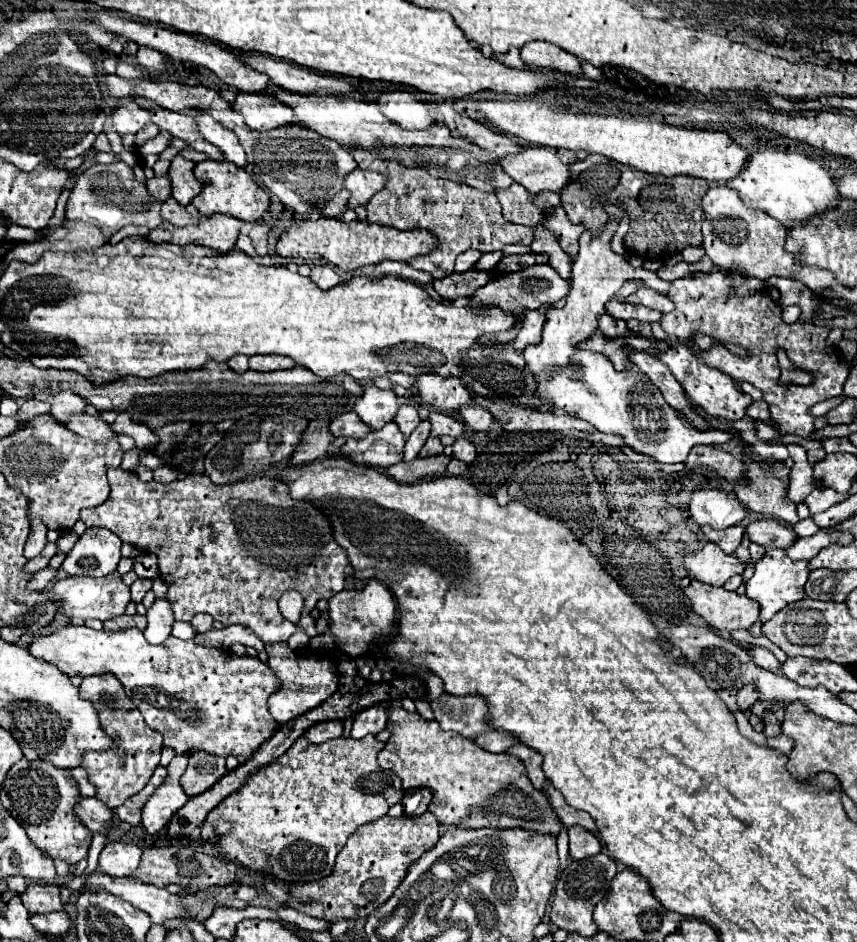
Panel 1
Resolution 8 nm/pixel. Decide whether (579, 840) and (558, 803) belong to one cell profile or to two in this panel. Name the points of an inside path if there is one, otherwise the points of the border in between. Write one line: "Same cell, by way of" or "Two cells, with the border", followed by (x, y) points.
Two cells, with the border (568, 828), (573, 826), (584, 827), (584, 829), (587, 829), (590, 833), (593, 833), (597, 838), (599, 838)

